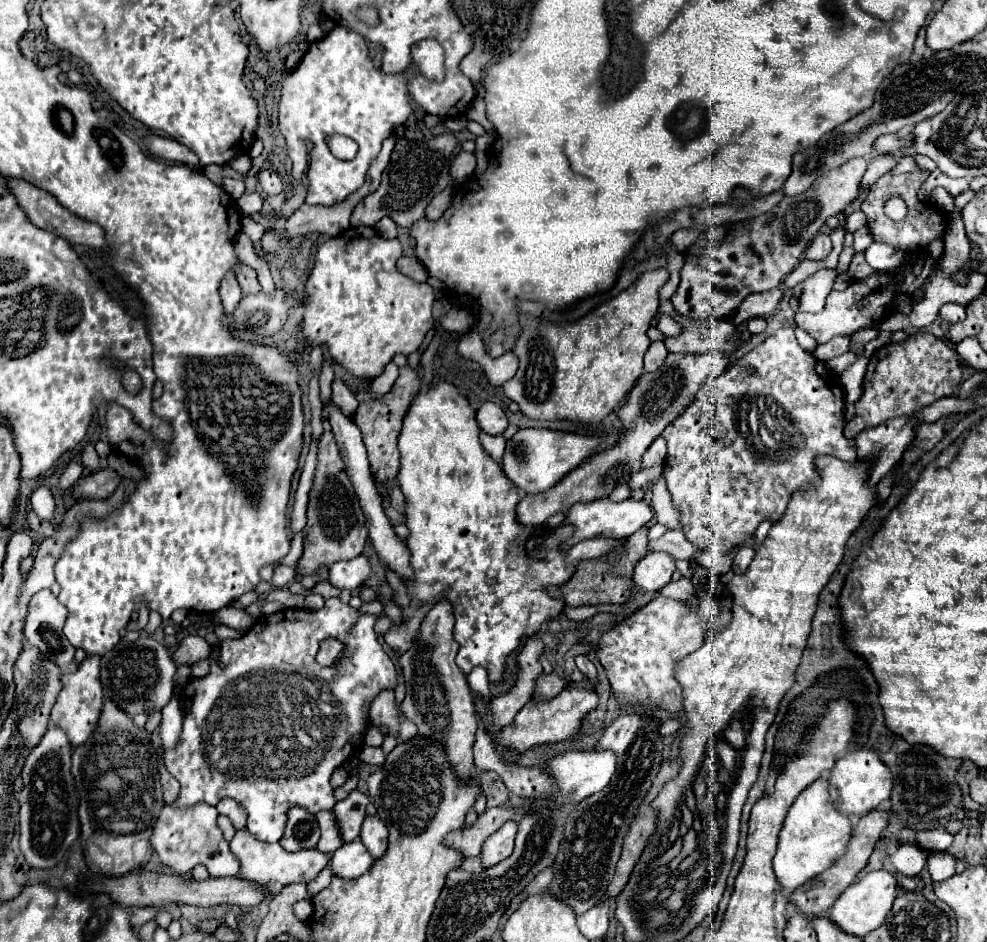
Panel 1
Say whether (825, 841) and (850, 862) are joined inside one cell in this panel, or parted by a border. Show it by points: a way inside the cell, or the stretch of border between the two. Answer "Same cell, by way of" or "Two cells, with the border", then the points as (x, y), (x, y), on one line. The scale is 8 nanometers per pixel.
Two cells, with the border (810, 880), (827, 871), (828, 868), (832, 867), (832, 864), (836, 863), (836, 860), (840, 859), (840, 856), (844, 855), (854, 831), (856, 818)

